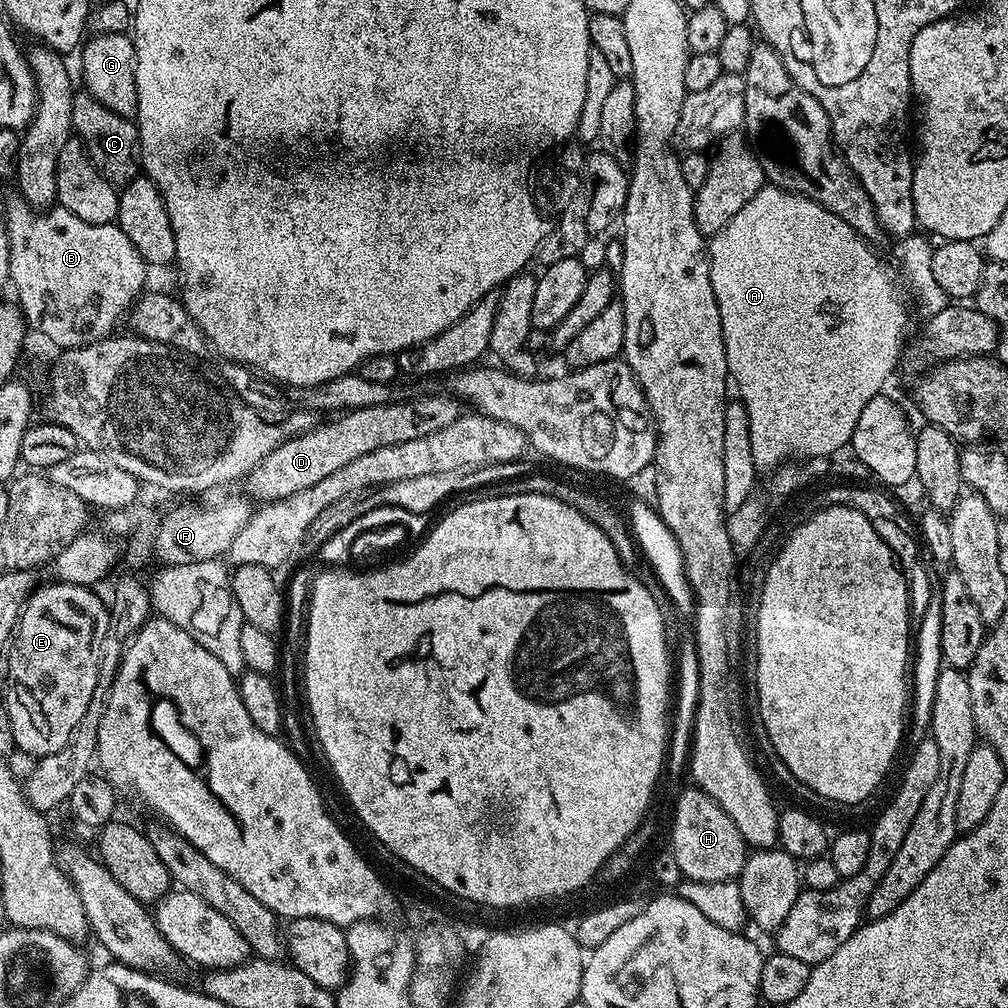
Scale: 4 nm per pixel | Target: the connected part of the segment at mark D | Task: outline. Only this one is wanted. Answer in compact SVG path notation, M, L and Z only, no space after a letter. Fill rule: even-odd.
M424 396L406 402L393 400L389 404L349 409L322 426L290 436L248 472L244 479L249 493L246 494L251 499L256 498L255 501L272 503L314 486L334 470L340 470L348 462L373 450L432 434L459 419L459 401L448 396Z

